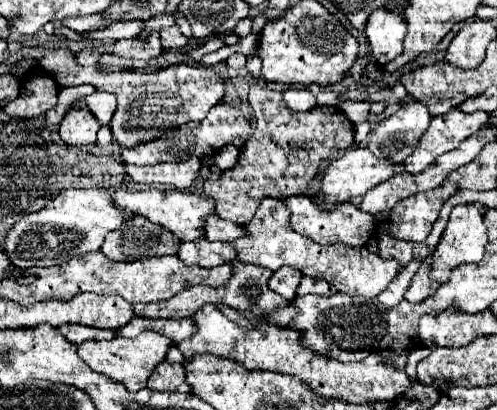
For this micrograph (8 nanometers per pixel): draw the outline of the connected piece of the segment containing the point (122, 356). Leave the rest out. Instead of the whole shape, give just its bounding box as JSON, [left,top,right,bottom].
[77,330,173,392]

